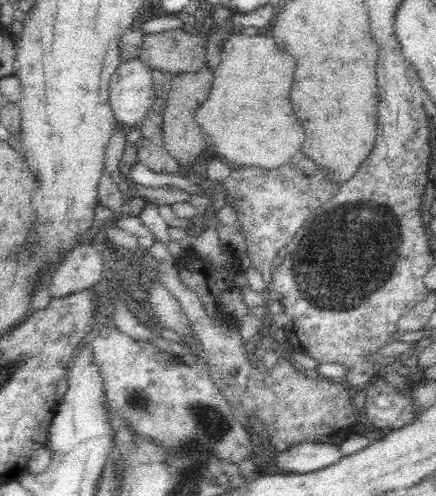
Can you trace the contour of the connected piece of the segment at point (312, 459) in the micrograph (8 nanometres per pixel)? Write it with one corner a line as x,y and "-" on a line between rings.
302,442
294,444
288,450
275,451
273,455
276,468
280,468
284,473
300,474
326,468
343,457
340,445

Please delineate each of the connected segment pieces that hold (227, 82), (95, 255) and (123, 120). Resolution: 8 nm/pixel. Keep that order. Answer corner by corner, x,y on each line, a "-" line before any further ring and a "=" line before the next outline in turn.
234,30
225,38
223,44
220,50
221,61
217,69
213,72
213,84
210,94
208,94
206,100
198,106
196,112
194,112
195,121
201,130
210,138
210,143
214,147
213,154
219,156
228,164
234,162
234,164
243,167
278,168
278,166
286,164
286,162
302,148
302,142
304,142
304,128
302,128
302,124
296,120
296,116
294,116
294,112
292,112
292,106
290,106
290,86
292,86
292,76
294,76
294,70
296,70
296,62
294,62
294,58
290,58
290,54
286,54
286,52
282,52
282,50
276,48
276,42
270,34
250,36
=
87,242
72,248
56,266
50,284
54,297
65,297
100,283
107,274
100,252
=
139,57
121,60
109,84
109,103
117,125
130,129
142,122
156,98
153,71

